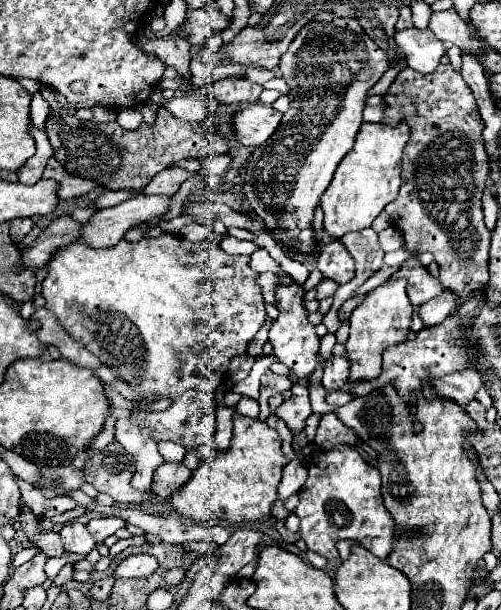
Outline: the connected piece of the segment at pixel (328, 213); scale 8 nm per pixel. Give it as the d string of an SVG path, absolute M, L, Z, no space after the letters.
M365 122L359 128L355 146L351 148L351 152L347 152L347 158L343 158L343 162L339 162L329 188L321 196L321 208L325 214L323 228L329 236L341 238L343 234L347 234L351 230L363 230L363 228L371 226L371 222L379 216L379 212L391 200L397 198L397 192L401 186L401 156L403 156L403 148L409 140L409 132L411 132L411 128L407 126L407 122L399 122L397 126L387 126L383 122Z

